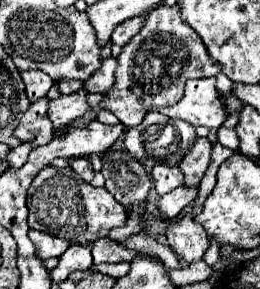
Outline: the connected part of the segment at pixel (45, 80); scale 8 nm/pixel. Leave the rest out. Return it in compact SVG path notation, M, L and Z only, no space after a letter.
M24 70L22 72L22 80L26 84L26 94L28 94L30 102L36 102L38 98L46 96L46 92L54 84L54 80L48 74L40 72L40 70Z

